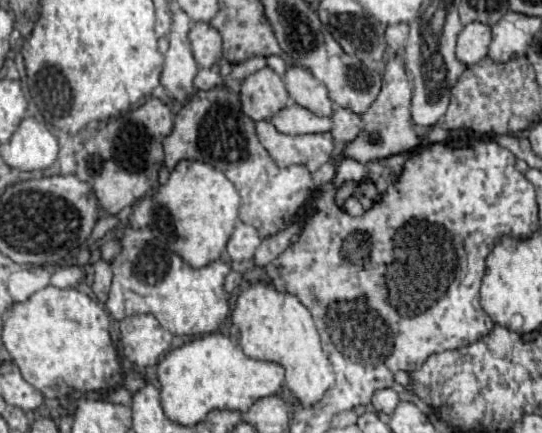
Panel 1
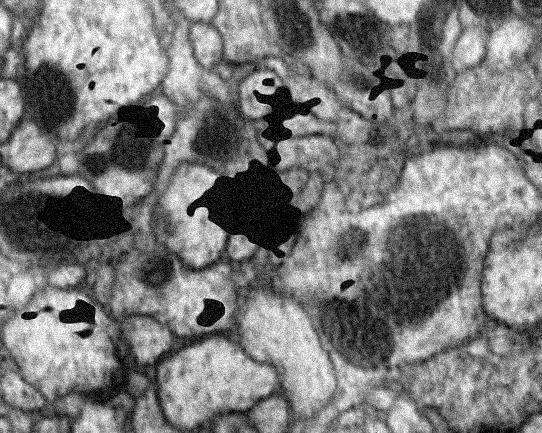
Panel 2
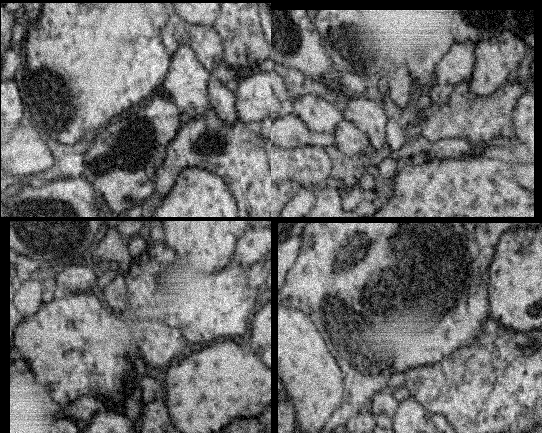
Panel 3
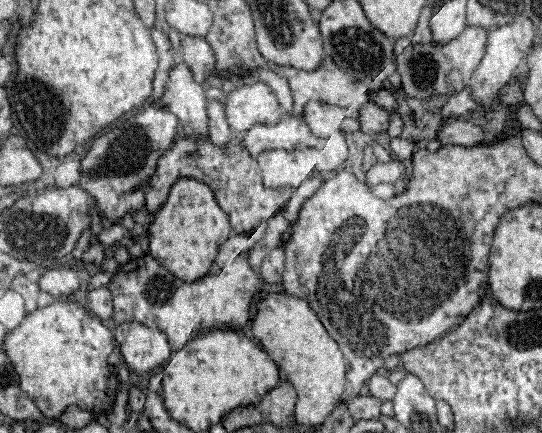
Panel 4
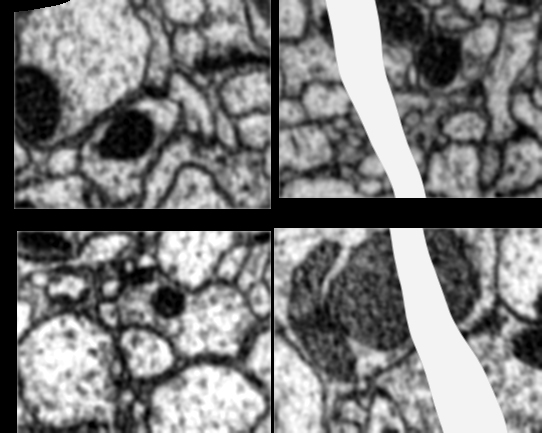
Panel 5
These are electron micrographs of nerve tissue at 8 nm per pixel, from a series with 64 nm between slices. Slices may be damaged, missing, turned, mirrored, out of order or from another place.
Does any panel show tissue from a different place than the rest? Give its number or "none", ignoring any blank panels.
none

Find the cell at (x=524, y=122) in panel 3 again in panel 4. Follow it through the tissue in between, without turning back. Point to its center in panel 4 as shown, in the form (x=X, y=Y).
(x=540, y=93)

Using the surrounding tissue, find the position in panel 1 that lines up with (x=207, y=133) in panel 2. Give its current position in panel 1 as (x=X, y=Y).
(x=207, y=133)

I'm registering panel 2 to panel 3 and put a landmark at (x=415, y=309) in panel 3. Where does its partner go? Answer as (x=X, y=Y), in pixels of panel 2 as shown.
(x=408, y=303)

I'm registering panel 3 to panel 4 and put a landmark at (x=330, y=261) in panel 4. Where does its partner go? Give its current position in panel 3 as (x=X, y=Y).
(x=330, y=277)

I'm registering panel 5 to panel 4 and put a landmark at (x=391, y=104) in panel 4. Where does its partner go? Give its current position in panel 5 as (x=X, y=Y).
(x=408, y=92)

